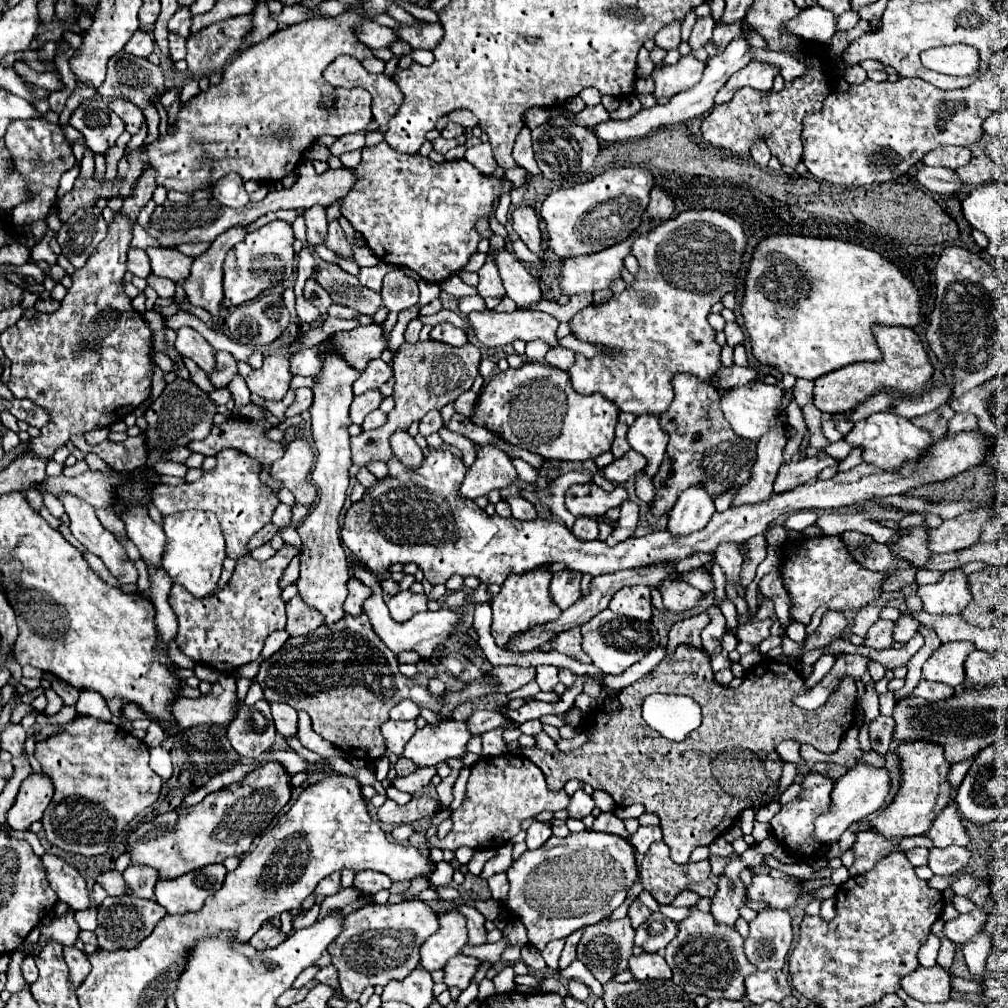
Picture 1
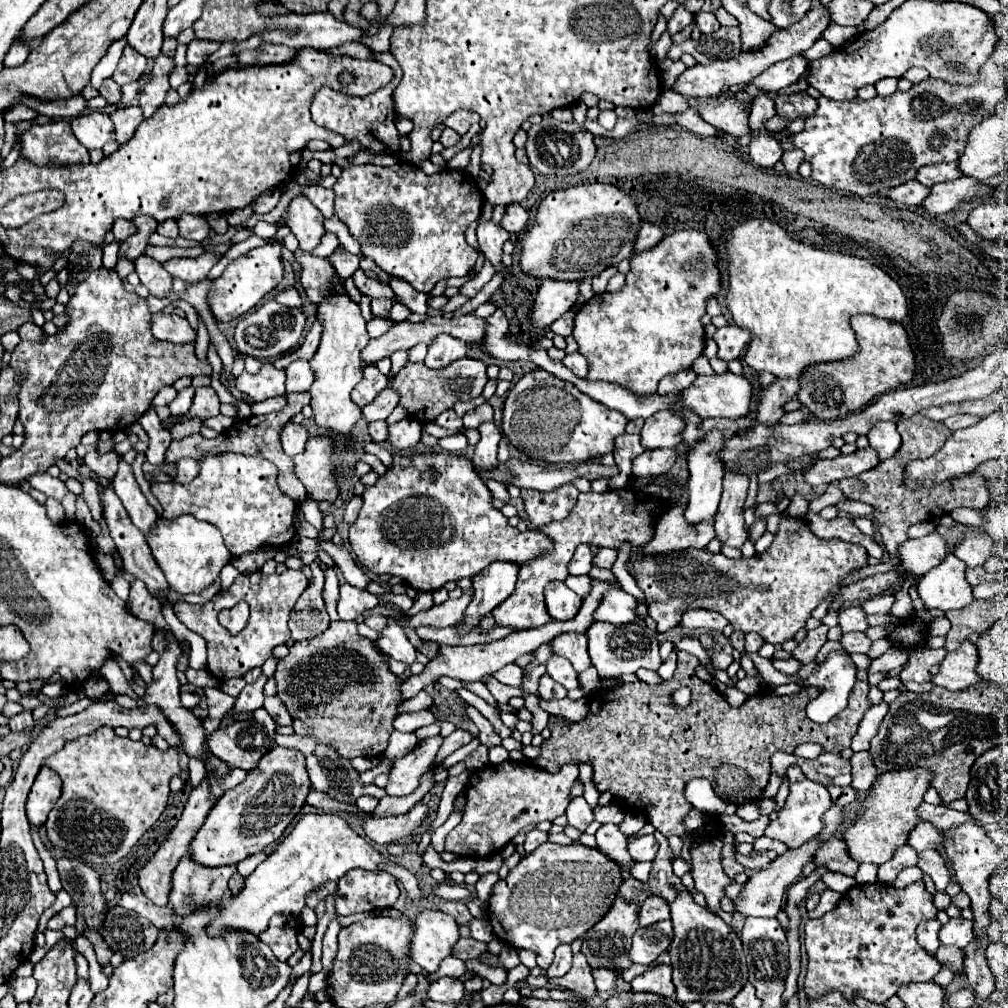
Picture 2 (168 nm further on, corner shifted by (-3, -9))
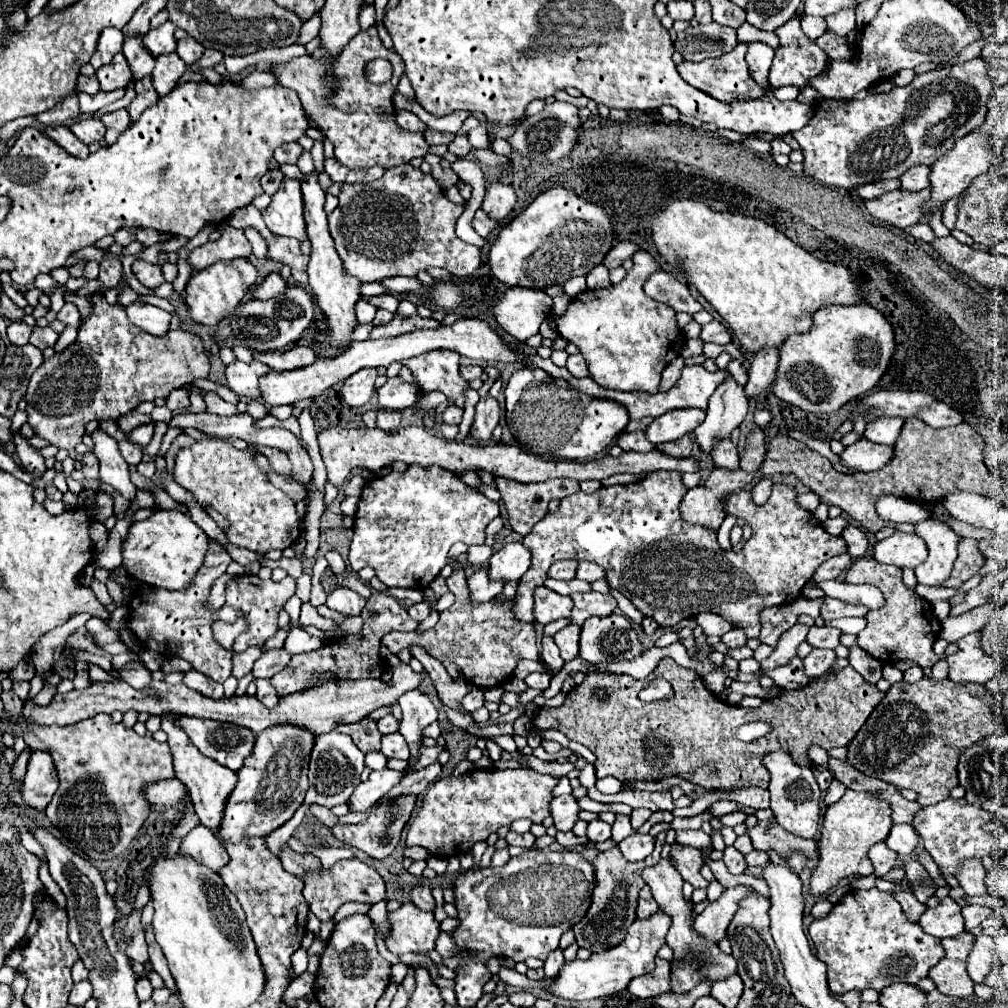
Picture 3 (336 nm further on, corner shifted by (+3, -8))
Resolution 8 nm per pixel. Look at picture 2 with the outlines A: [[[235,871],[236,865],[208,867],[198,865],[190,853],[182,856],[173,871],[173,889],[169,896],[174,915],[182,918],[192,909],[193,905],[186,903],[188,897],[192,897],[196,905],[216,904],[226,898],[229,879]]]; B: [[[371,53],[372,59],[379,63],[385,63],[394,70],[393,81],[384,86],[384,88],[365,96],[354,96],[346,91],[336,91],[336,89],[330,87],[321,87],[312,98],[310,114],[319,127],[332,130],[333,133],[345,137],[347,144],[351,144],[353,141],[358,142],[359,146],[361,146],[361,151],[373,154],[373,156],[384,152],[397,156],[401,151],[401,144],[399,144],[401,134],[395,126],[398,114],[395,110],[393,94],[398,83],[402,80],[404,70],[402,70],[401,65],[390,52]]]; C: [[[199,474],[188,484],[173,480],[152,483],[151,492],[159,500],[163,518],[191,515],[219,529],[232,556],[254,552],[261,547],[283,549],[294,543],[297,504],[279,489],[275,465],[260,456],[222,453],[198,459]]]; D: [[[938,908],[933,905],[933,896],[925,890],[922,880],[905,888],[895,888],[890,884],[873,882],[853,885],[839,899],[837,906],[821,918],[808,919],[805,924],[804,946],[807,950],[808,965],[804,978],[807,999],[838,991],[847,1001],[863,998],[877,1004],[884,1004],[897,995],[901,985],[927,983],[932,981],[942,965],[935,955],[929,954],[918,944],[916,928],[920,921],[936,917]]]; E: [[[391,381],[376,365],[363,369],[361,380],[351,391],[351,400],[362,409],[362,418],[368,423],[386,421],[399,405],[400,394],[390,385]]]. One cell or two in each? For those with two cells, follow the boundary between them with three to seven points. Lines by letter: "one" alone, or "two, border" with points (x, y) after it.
A: one
B: one
C: one
D: one
E: two, border (389, 385), (375, 397), (361, 408)

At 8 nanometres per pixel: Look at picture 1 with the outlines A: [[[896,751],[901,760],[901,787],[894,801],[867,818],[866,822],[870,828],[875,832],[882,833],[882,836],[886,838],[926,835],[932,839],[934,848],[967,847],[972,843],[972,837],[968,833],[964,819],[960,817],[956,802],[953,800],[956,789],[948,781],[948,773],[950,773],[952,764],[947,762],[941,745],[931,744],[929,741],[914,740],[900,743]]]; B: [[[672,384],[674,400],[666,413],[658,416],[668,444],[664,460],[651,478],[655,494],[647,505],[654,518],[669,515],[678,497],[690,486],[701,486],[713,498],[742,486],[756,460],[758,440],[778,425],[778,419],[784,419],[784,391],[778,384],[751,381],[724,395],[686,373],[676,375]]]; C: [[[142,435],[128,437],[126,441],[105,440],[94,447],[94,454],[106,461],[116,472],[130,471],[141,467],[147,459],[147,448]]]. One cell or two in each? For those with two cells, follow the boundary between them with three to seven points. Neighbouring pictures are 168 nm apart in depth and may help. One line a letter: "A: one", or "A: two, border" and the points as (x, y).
A: two, border (952, 797), (949, 803), (933, 819), (925, 834)
B: two, border (720, 395), (718, 407), (724, 420), (739, 436), (756, 443)
C: one

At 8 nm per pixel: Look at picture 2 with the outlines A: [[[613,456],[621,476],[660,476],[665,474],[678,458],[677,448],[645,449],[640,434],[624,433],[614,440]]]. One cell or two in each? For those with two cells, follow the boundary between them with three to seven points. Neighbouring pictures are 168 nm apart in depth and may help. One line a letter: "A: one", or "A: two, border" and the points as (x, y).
A: two, border (646, 449), (631, 463), (632, 474)

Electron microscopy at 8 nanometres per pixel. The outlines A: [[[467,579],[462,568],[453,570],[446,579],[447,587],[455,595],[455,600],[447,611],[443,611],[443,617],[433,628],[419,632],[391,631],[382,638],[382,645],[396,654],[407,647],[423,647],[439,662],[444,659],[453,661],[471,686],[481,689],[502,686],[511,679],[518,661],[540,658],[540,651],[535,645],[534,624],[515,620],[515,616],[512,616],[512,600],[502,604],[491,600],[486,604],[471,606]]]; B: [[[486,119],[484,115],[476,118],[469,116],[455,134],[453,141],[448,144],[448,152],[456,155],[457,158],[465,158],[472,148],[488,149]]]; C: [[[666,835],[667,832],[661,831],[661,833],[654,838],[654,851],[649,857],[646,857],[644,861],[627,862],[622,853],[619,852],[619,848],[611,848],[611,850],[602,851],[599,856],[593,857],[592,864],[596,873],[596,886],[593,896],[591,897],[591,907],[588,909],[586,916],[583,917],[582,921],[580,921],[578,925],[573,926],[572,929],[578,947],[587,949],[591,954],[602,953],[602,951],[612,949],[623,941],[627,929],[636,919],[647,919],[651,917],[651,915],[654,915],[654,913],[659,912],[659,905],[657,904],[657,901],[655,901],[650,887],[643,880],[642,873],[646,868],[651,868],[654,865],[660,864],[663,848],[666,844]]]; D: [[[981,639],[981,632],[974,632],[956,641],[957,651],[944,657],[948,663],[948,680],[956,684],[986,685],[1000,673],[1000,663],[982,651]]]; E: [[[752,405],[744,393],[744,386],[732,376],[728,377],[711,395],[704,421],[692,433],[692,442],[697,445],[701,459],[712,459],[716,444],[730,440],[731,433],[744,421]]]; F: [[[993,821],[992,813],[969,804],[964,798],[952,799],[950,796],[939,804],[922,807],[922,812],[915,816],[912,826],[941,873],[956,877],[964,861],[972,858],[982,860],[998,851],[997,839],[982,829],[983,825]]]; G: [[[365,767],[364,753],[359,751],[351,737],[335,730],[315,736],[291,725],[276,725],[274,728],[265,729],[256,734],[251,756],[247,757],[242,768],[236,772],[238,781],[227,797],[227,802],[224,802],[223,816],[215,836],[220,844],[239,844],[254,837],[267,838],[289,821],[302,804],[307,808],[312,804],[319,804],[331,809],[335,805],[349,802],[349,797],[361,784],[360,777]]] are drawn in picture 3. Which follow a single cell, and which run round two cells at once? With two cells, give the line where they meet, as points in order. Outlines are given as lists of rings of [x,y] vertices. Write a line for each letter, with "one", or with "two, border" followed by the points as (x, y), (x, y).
A: one
B: two, border (476, 117), (479, 123), (466, 135), (472, 147)
C: two, border (646, 884), (638, 892), (635, 909), (636, 918)
D: one
E: one
F: one
G: two, border (315, 736), (307, 762), (307, 790), (304, 794), (304, 803)

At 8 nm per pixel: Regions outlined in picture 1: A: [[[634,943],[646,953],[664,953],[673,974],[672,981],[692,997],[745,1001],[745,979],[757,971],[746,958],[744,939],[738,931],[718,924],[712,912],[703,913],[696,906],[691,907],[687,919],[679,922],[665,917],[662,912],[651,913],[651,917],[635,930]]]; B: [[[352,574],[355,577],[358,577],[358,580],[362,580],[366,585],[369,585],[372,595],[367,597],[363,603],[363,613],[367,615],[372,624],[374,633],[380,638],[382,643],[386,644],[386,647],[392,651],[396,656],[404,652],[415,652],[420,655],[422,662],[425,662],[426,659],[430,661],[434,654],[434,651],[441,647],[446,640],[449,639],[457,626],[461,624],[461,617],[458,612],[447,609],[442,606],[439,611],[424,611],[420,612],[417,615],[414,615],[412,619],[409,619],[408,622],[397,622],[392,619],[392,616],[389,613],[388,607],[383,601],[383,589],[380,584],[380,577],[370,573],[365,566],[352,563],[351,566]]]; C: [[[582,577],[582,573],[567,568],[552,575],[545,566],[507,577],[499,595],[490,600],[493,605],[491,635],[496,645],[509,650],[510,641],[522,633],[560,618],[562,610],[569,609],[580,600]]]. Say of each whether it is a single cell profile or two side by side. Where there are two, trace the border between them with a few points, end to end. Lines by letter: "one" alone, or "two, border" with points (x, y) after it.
A: two, border (679, 922), (677, 933), (665, 947), (664, 952)
B: one
C: two, border (553, 575), (549, 582), (549, 592), (551, 599), (561, 610)

